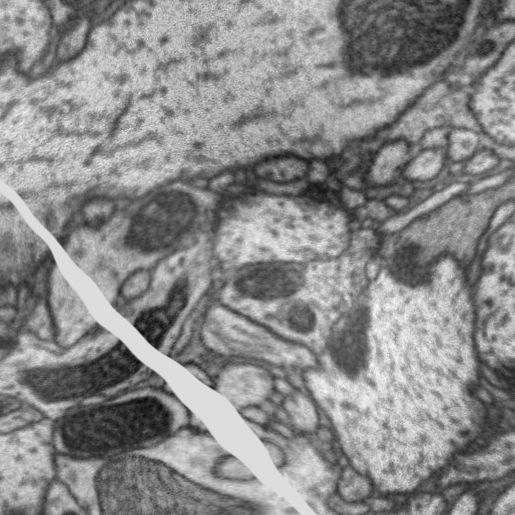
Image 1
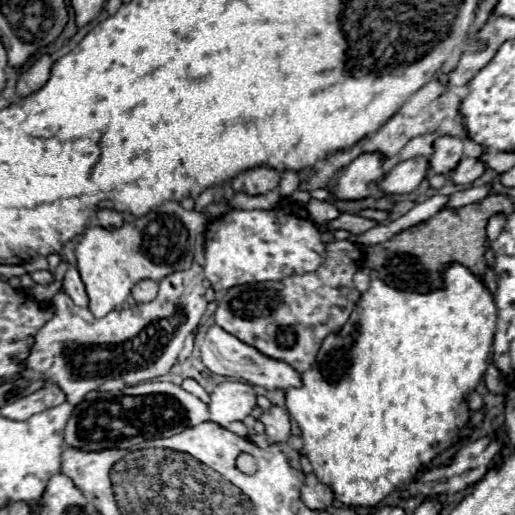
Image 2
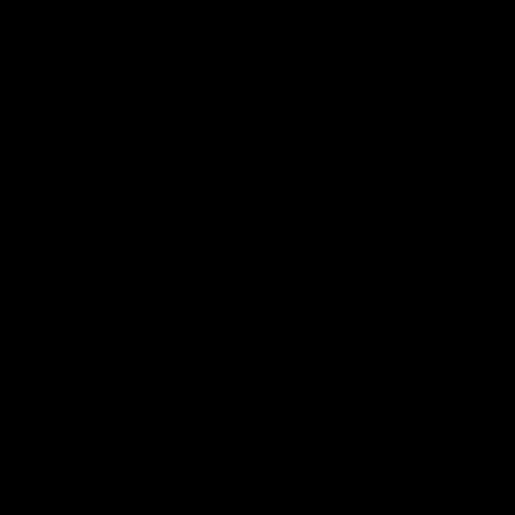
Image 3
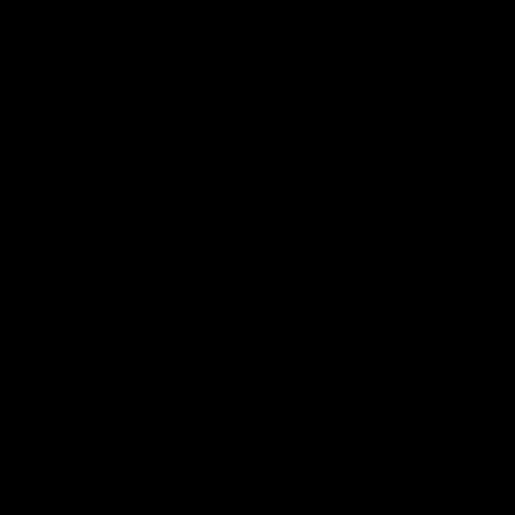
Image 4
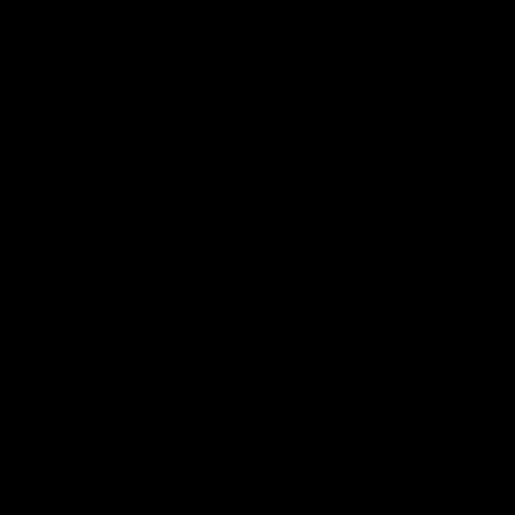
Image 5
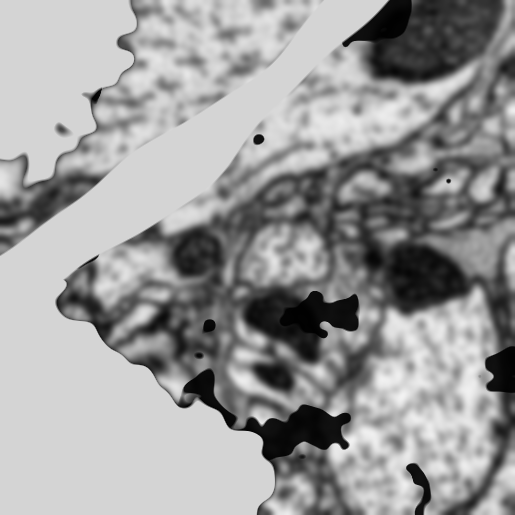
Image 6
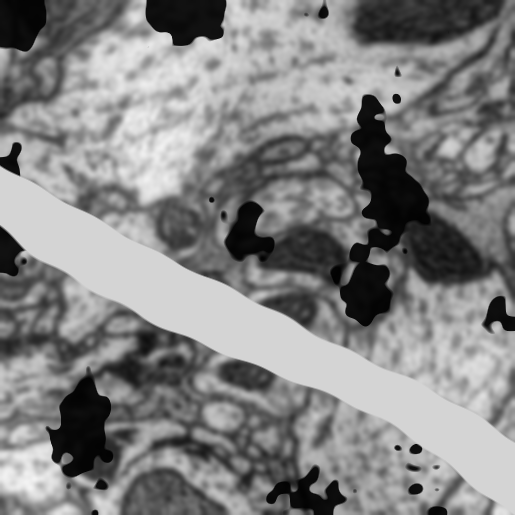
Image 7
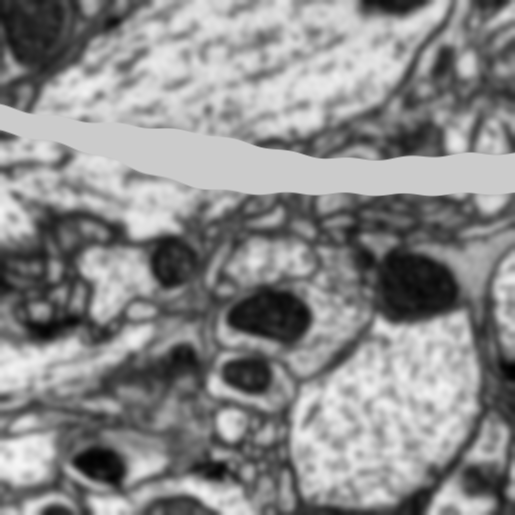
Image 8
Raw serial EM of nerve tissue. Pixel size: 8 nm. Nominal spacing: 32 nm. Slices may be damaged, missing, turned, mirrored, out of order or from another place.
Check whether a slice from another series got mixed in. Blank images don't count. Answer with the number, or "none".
none

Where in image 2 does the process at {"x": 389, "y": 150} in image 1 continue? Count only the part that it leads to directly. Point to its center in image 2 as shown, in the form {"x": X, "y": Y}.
{"x": 357, "y": 183}

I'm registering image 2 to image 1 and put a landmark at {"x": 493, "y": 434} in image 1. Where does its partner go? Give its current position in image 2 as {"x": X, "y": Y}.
{"x": 460, "y": 444}

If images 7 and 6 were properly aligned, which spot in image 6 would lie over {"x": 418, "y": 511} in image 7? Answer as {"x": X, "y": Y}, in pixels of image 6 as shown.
{"x": 462, "y": 490}

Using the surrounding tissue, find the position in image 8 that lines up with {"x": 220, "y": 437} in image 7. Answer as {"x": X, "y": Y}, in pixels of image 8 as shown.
{"x": 231, "y": 450}

